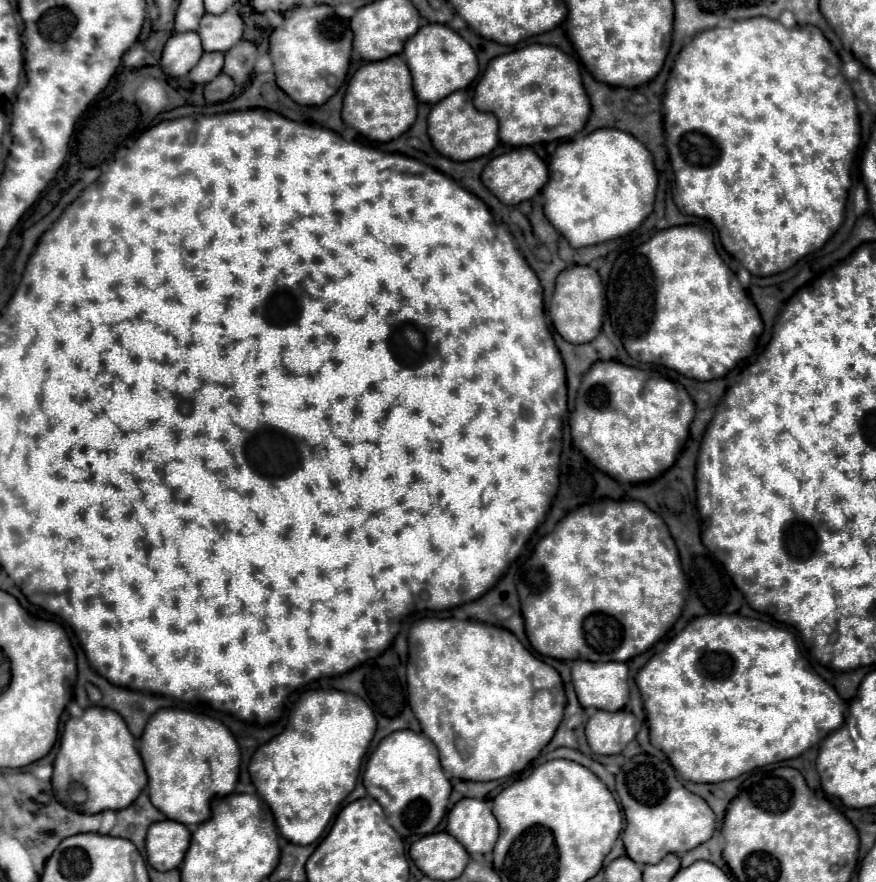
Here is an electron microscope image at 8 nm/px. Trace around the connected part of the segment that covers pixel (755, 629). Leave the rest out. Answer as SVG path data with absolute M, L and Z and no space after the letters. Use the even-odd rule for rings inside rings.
M706 614L706 616L694 618L678 636L674 636L666 644L666 648L662 652L654 654L648 660L648 664L638 672L636 684L640 688L644 710L646 710L646 722L648 722L648 728L650 728L650 744L654 748L660 748L668 756L668 760L672 762L672 766L676 768L680 778L690 780L690 782L724 782L724 780L732 780L732 778L736 778L744 772L750 772L754 768L768 766L768 764L774 764L774 762L782 762L782 760L788 760L788 758L796 758L804 750L816 746L832 730L838 730L844 724L846 710L848 710L848 704L842 698L838 700L836 690L832 686L828 686L810 668L808 660L798 650L796 636L790 630L772 626L772 624L762 622L762 620L746 618L746 616L740 616L740 614Z

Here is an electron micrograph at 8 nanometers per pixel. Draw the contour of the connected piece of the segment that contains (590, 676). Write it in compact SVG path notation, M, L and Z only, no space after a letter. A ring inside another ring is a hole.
M576 660L572 664L572 684L584 708L618 712L630 696L628 666L622 662L592 664L588 660Z

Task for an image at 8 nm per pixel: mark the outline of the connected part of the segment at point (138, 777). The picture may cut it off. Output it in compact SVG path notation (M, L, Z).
M90 706L80 718L70 718L64 724L52 774L54 798L62 806L70 810L74 808L82 814L122 810L138 798L144 786L144 764L134 746L134 736L118 712L102 706Z

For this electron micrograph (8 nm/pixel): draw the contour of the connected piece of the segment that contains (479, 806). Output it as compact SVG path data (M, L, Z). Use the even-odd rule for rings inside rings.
M462 798L450 810L446 830L468 854L488 854L498 840L498 824L490 806L476 798Z

